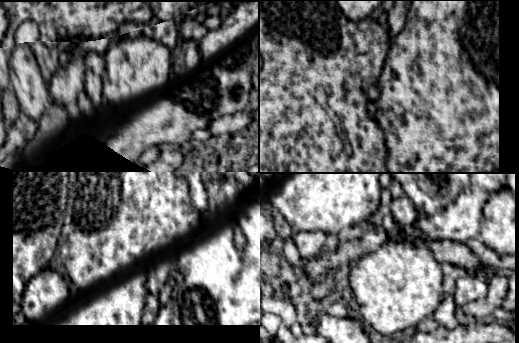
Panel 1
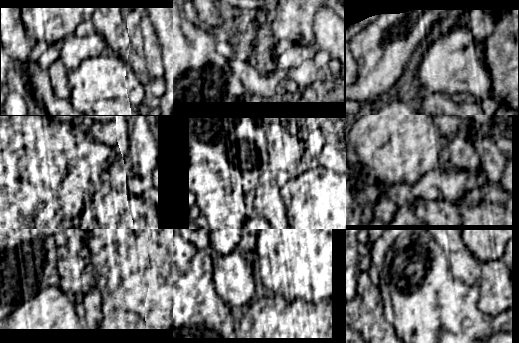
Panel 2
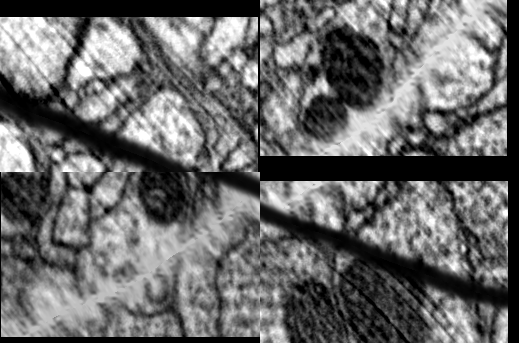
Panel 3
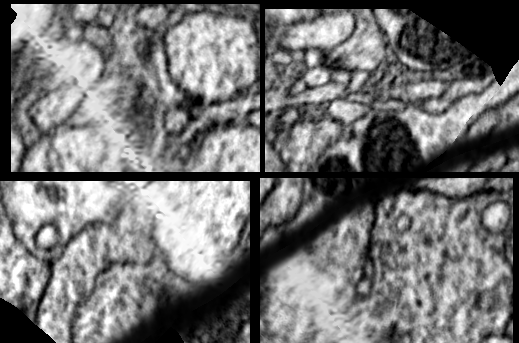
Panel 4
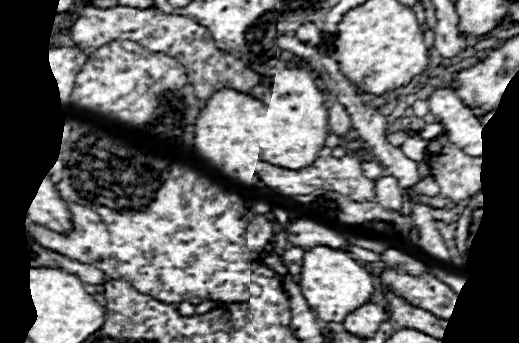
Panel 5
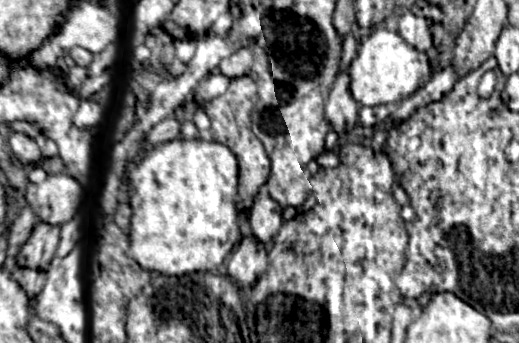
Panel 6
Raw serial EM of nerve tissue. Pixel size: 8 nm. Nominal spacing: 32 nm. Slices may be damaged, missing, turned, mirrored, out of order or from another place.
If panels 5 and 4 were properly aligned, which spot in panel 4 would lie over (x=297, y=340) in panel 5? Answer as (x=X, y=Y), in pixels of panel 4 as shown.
(x=466, y=196)

